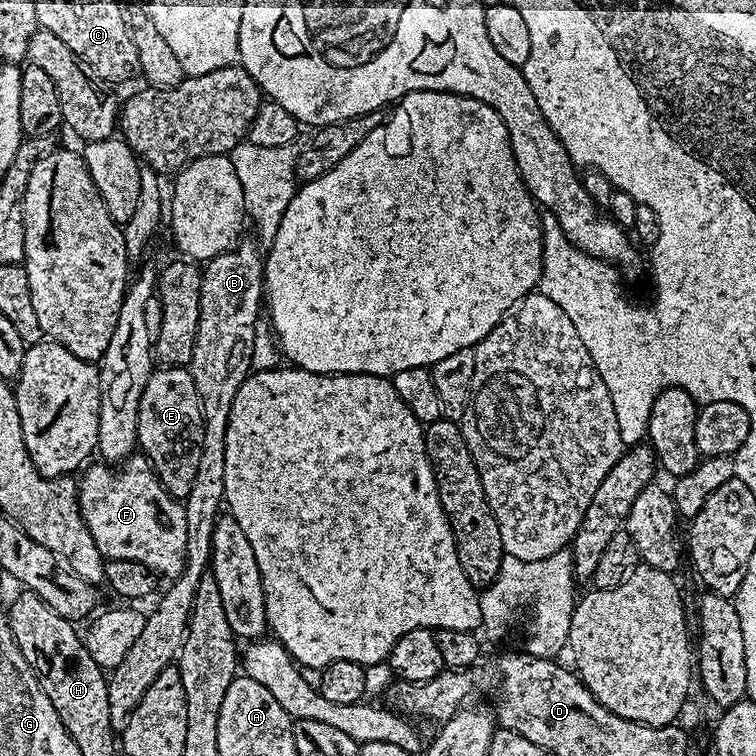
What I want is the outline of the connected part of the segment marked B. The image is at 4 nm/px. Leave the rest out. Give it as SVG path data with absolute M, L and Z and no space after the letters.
M240 242L236 247L229 249L228 252L222 253L218 257L207 261L203 265L202 273L200 275L200 314L198 318L198 330L196 331L196 341L194 342L194 350L192 351L192 358L190 361L190 371L193 376L195 389L198 390L198 398L202 402L202 414L204 415L204 441L202 442L202 458L198 458L198 472L194 475L194 484L190 487L190 492L187 497L182 500L184 506L184 513L186 514L186 562L184 569L180 576L175 577L171 581L172 584L164 593L159 593L160 601L156 604L156 612L148 612L144 617L144 625L142 626L142 634L138 634L138 638L134 642L134 646L130 646L130 650L126 650L126 658L122 658L122 662L117 668L111 669L108 676L108 697L110 698L110 722L112 727L117 730L122 730L127 726L128 719L132 711L138 706L138 702L142 702L142 698L146 694L146 690L150 690L150 686L154 682L154 678L158 678L158 674L162 674L164 668L169 667L177 659L180 651L183 648L184 639L187 637L188 623L191 622L191 610L194 606L195 594L198 591L198 584L202 579L202 574L209 571L212 562L212 543L214 542L214 526L216 525L216 517L221 515L222 509L225 507L224 491L226 490L226 434L228 430L228 423L230 422L230 412L234 406L234 400L238 394L238 390L242 386L242 382L252 372L252 355L254 354L254 334L256 333L256 325L261 323L262 316L260 316L260 308L262 312L262 301L266 296L266 289L264 286L264 261L265 257L262 255L262 248L259 243L246 244Z

